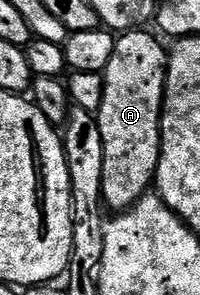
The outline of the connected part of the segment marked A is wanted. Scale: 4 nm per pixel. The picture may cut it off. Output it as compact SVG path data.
M133 30L119 37L114 46L114 58L104 67L104 93L98 113L104 147L102 186L104 202L109 209L127 210L153 187L156 167L160 161L160 113L164 111L164 85L168 83L169 53L148 30Z

